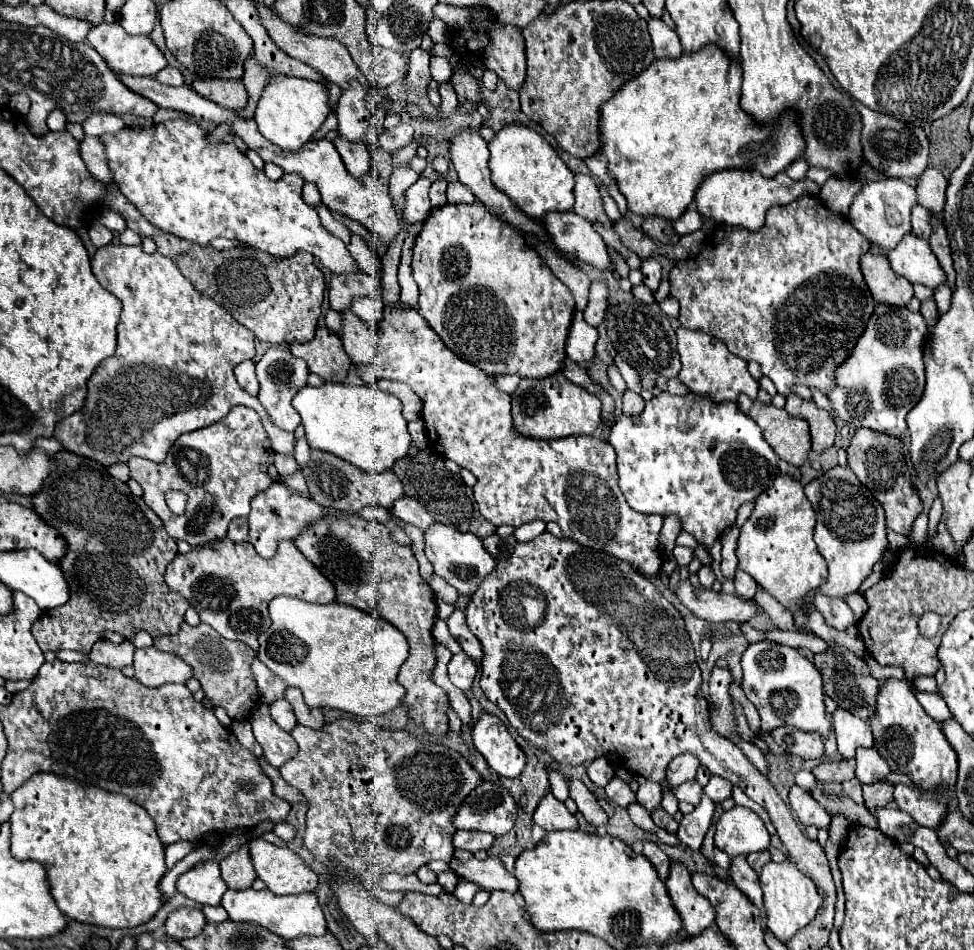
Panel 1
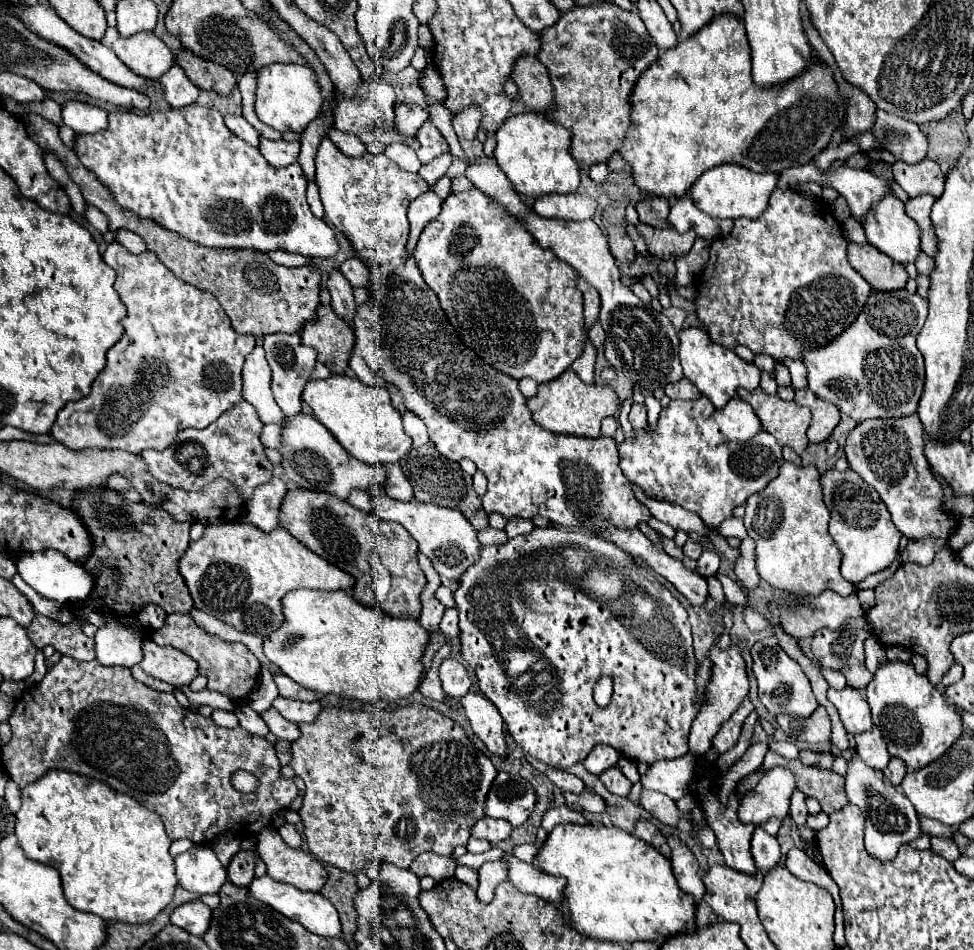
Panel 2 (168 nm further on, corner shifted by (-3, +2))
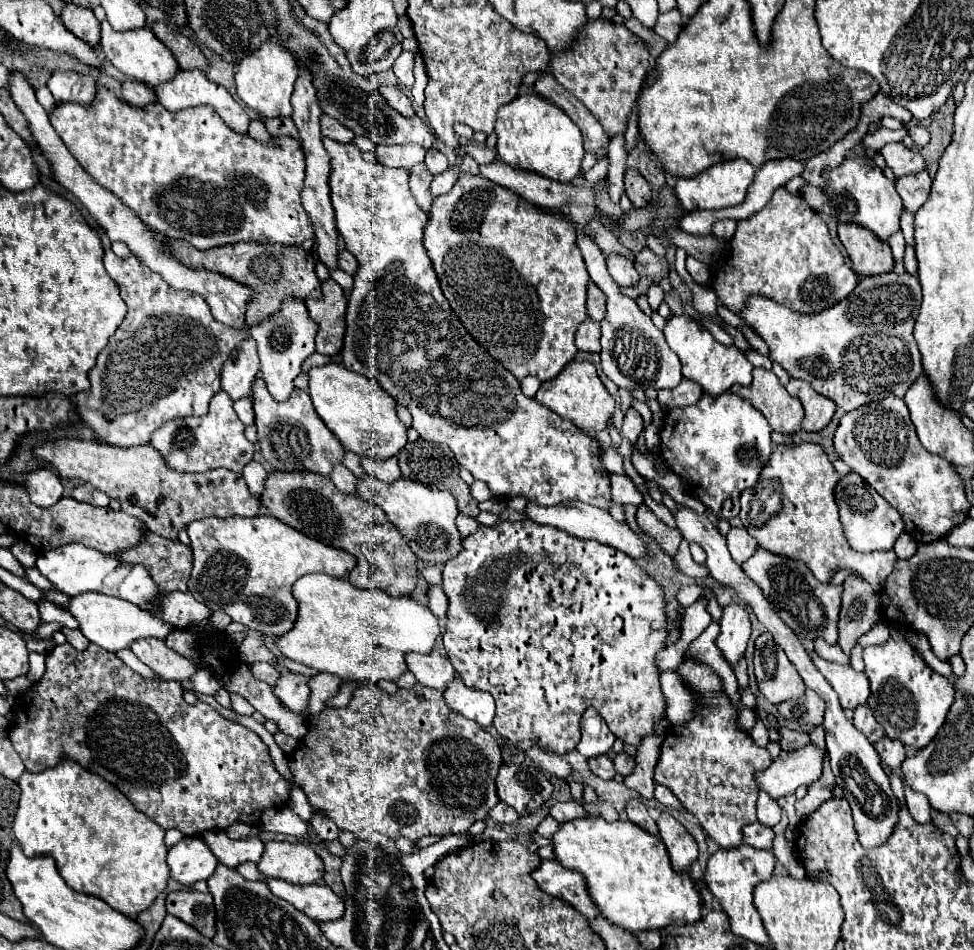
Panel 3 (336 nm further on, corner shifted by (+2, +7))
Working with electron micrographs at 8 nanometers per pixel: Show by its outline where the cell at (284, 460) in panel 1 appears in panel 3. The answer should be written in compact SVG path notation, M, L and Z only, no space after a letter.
M238 399L234 403L234 409L238 413L238 417L246 423L246 425L254 425L254 409L252 409L252 399Z

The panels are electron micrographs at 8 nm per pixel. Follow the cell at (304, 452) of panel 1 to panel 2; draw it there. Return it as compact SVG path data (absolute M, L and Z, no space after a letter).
M257 346L245 360L243 366L243 398L255 406L261 422L277 424L283 428L285 416L273 400L271 392L271 370L265 360L265 352Z

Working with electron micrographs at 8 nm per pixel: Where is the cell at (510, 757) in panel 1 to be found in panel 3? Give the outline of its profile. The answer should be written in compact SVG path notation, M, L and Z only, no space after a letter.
M456 677L446 685L444 699L452 711L468 719L474 719L478 725L492 725L494 699L490 693L484 693L480 689L470 689L462 683L460 677Z

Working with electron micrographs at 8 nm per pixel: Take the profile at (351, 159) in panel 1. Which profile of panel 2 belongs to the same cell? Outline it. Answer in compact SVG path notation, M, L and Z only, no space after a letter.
M331 128L331 132L327 132L327 138L349 158L359 158L359 156L367 154L367 146L351 134L343 134L343 132Z

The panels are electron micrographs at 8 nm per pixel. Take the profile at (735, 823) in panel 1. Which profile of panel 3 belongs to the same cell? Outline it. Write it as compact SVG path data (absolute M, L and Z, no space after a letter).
M808 743L796 751L782 751L766 771L756 773L758 785L770 793L772 799L790 795L800 785L808 787L822 777L824 757L826 749L816 743Z

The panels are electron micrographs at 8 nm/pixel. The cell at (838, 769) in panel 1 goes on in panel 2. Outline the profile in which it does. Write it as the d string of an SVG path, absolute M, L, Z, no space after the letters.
M801 750L799 752L799 760L807 766L817 766L823 770L831 770L835 756L831 752L809 752L809 750Z

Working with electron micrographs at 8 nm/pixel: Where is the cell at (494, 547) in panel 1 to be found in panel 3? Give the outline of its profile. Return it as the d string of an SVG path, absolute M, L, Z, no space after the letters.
M458 515L456 526L462 537L468 537L468 535L472 535L478 529L478 521L472 519L472 517L466 517L466 515Z

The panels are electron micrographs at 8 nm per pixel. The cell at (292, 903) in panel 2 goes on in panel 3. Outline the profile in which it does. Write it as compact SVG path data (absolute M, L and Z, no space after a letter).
M266 879L266 883L274 895L314 921L334 921L344 913L344 901L328 885L294 885L282 879Z

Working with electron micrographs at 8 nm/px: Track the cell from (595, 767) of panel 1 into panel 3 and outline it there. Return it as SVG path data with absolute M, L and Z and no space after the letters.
M590 707L580 721L580 729L582 729L582 739L578 743L578 753L582 753L586 759L596 757L596 755L604 755L612 749L614 743L614 733L608 729L606 721L598 715L598 711L594 707Z

